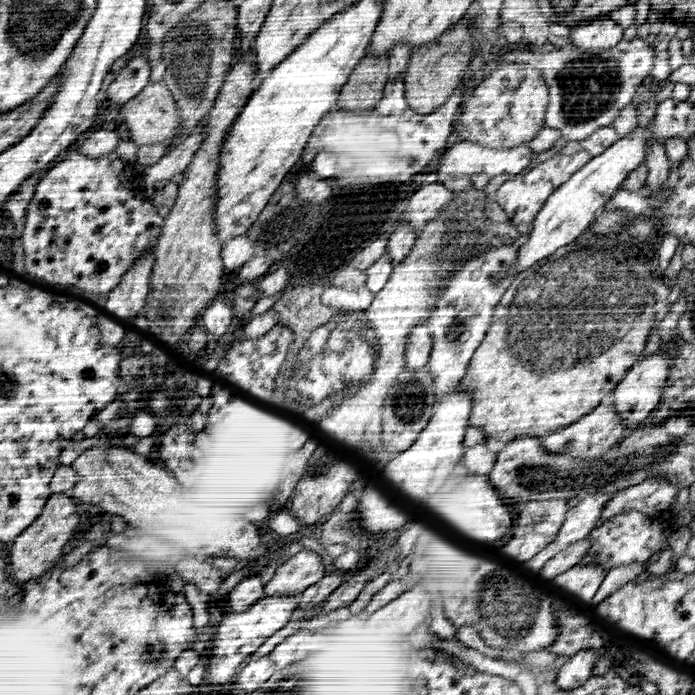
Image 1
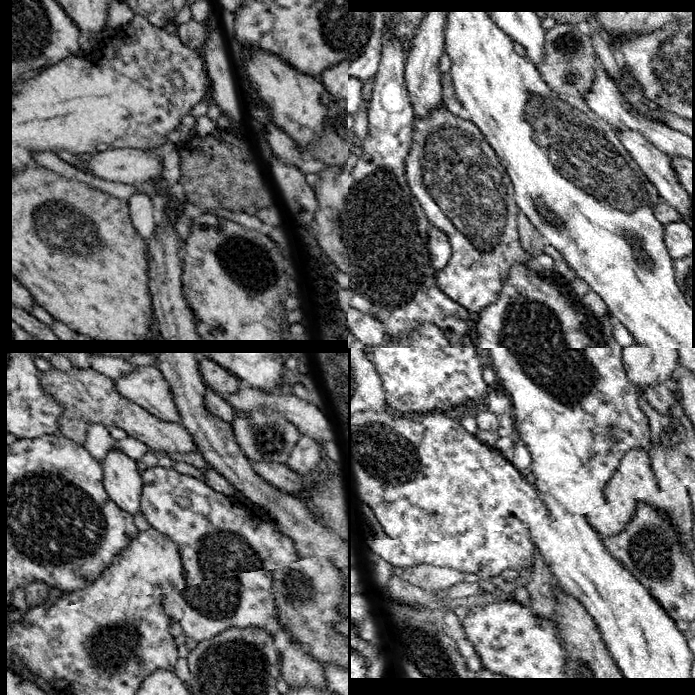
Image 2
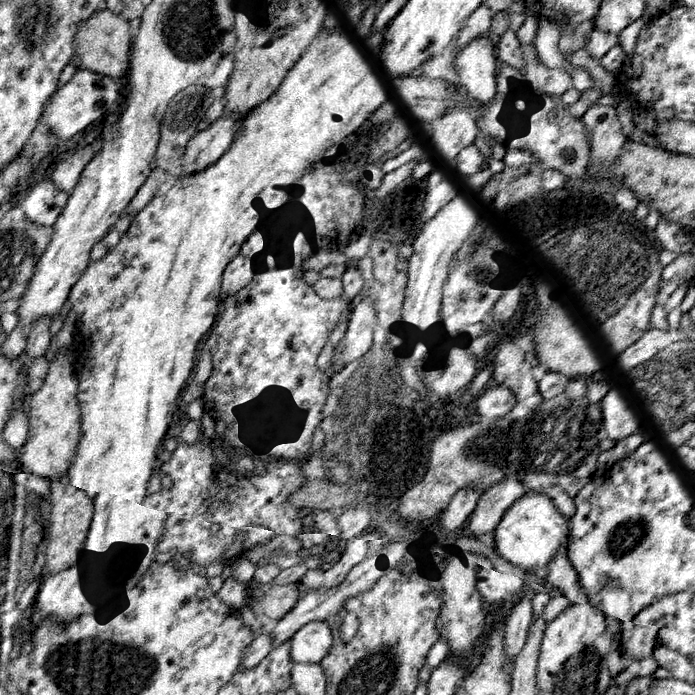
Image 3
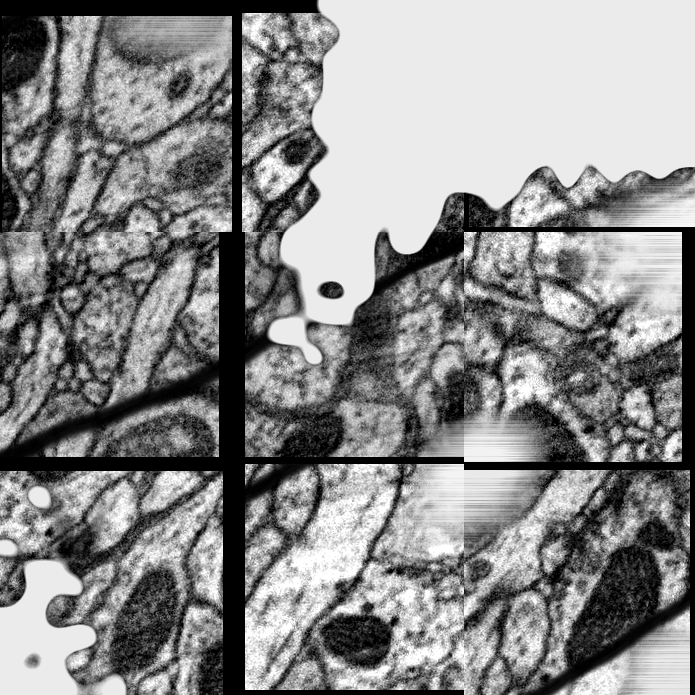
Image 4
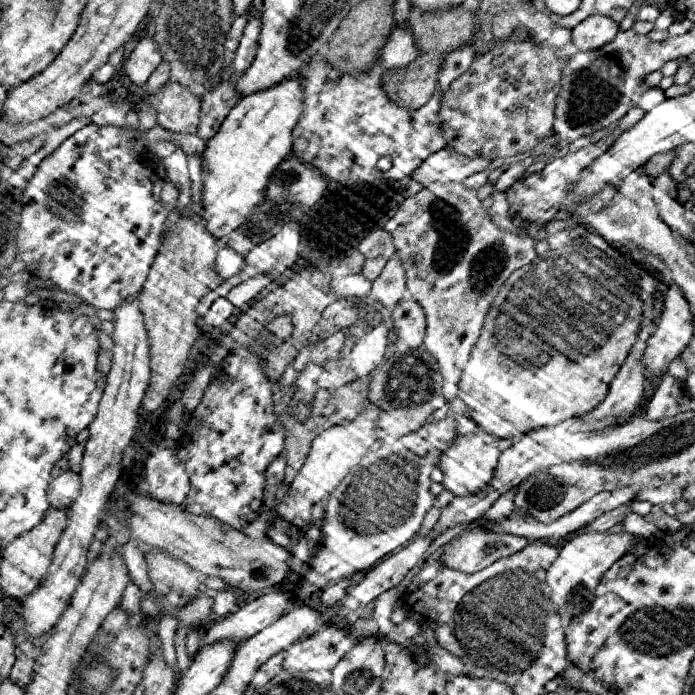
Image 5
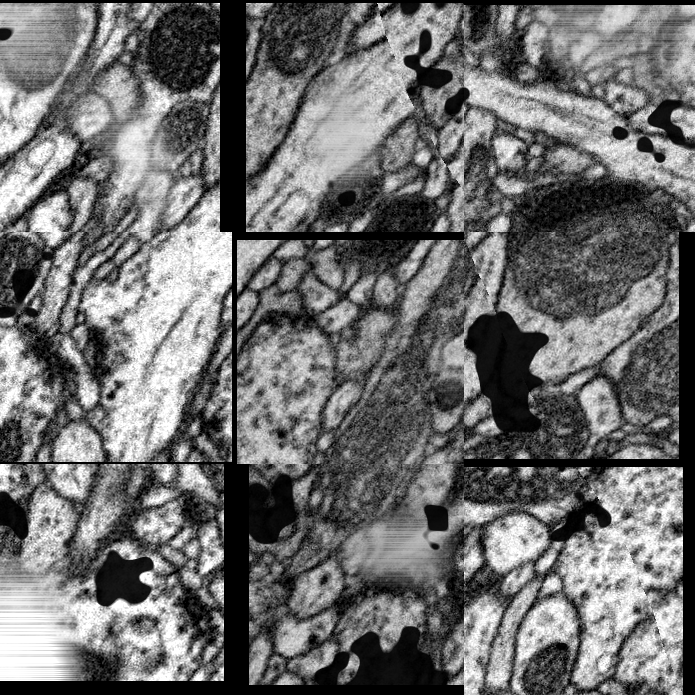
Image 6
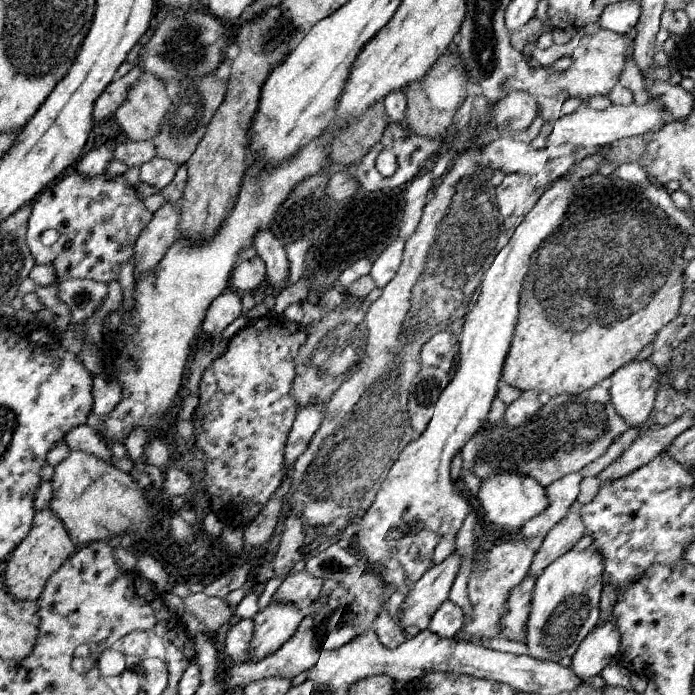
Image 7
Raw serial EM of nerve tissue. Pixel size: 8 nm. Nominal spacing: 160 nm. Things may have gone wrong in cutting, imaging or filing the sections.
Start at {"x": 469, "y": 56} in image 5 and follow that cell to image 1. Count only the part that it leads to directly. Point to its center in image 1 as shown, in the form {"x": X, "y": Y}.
{"x": 421, "y": 137}

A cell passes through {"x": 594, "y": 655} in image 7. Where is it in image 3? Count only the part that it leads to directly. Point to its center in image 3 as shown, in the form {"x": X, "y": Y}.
{"x": 669, "y": 519}

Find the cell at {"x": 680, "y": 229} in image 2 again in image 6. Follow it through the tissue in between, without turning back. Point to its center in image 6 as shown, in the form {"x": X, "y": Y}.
{"x": 52, "y": 218}

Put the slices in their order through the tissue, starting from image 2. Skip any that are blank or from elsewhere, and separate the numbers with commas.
2, 4, 3, 6, 7, 1, 5

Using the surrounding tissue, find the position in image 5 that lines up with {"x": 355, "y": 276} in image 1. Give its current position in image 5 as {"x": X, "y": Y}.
{"x": 361, "y": 265}

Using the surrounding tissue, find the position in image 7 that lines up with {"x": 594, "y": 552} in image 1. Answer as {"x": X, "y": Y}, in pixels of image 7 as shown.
{"x": 610, "y": 519}

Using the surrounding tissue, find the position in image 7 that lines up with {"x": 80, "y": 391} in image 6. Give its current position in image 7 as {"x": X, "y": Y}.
{"x": 69, "y": 397}

